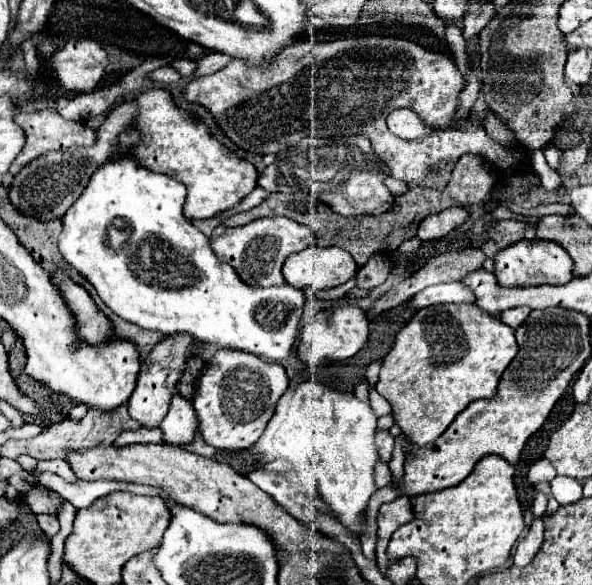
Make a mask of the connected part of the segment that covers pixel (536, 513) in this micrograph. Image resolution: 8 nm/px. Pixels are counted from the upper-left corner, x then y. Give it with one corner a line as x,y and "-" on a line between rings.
537,492
531,510
533,510
533,518
541,518
547,512
547,496
541,494
541,492

